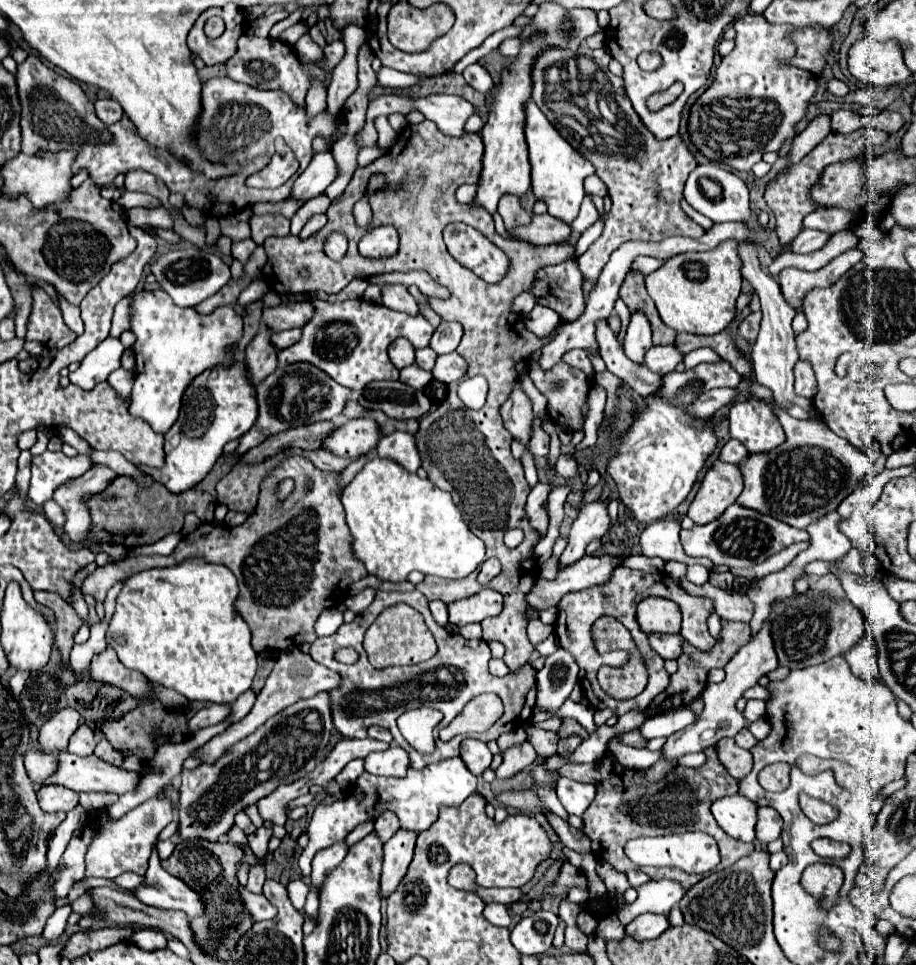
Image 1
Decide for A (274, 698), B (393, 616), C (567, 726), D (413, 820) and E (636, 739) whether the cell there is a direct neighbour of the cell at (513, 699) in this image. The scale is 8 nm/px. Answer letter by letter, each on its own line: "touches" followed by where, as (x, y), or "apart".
A: touches (329, 669)
B: touches (400, 665)
C: apart
D: touches (433, 762)
E: apart

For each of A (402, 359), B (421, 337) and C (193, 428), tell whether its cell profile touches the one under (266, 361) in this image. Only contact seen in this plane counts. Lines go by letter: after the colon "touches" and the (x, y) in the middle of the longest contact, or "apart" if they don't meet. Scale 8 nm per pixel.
A: apart
B: touches (276, 359)
C: touches (247, 375)

